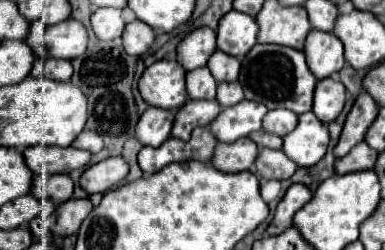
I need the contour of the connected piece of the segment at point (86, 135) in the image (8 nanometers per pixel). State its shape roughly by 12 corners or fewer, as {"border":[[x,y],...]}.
{"border":[[83,130],[71,144],[91,154],[103,150],[99,134]]}

